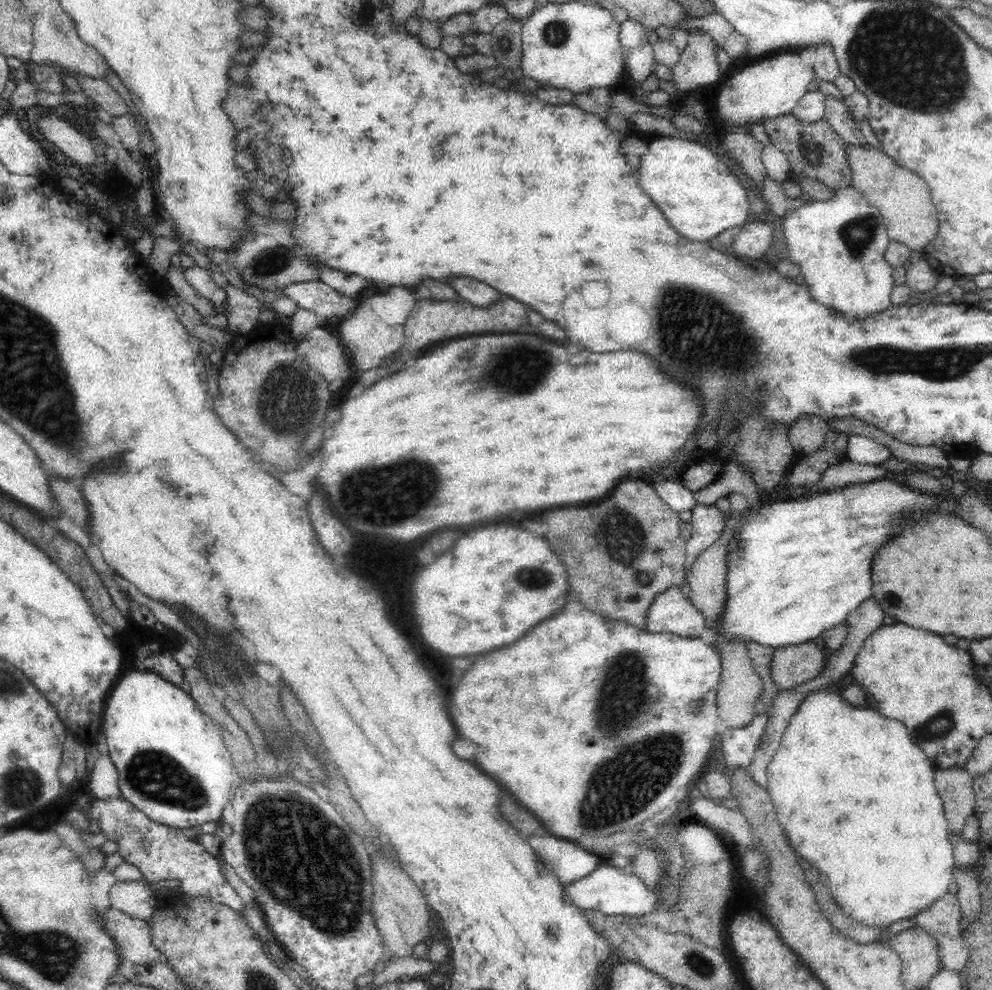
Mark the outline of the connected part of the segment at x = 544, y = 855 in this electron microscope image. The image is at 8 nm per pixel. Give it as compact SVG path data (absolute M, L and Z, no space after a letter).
M548 834L526 837L526 840L538 855L539 861L544 863L544 867L552 869L565 887L590 876L600 865L598 854L590 854L570 839Z

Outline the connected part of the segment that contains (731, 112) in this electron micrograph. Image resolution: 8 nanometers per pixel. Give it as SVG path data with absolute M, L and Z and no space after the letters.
M800 54L768 58L749 67L744 65L718 90L711 103L718 109L725 126L760 124L763 118L774 118L792 111L798 101L810 92L810 84L815 81L816 75L814 66L804 65Z

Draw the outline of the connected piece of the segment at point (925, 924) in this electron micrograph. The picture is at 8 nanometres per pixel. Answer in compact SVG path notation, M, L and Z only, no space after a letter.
M949 892L911 918L915 926L920 926L938 939L941 969L958 974L967 966L969 960L969 948L961 938L960 918L961 909L956 894Z

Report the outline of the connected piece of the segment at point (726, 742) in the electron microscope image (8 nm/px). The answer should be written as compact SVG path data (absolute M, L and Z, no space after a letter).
M756 714L743 727L728 727L720 735L720 750L722 750L724 766L729 774L738 772L738 770L747 770L750 766L759 742L762 740L766 723L766 714Z

